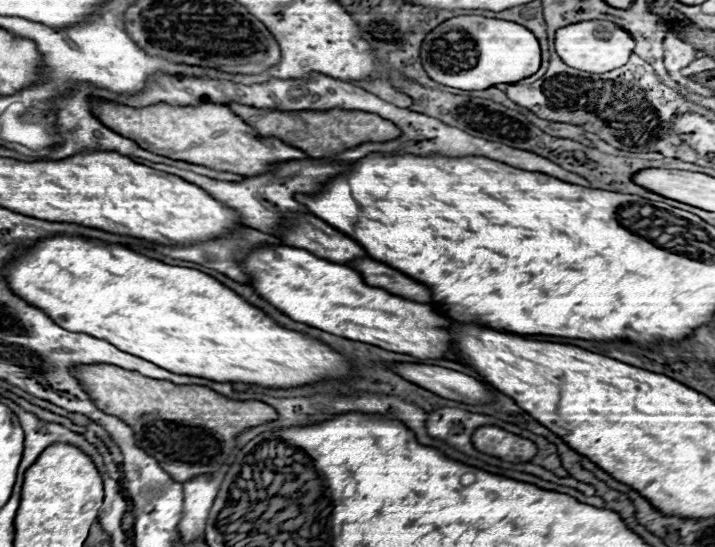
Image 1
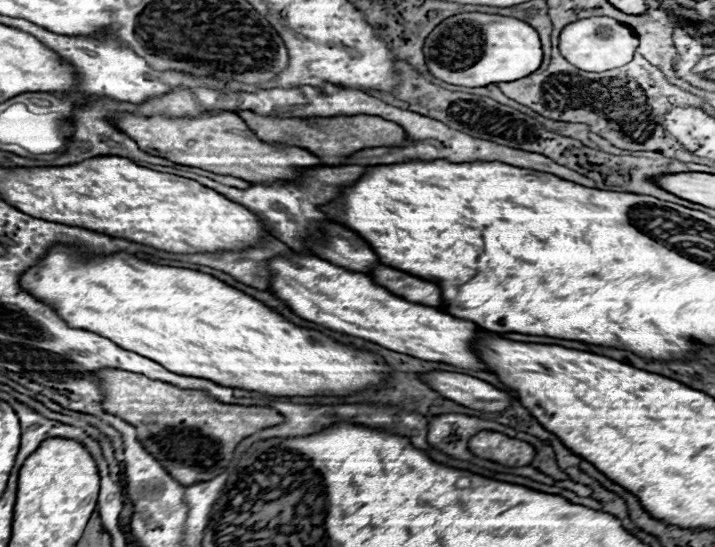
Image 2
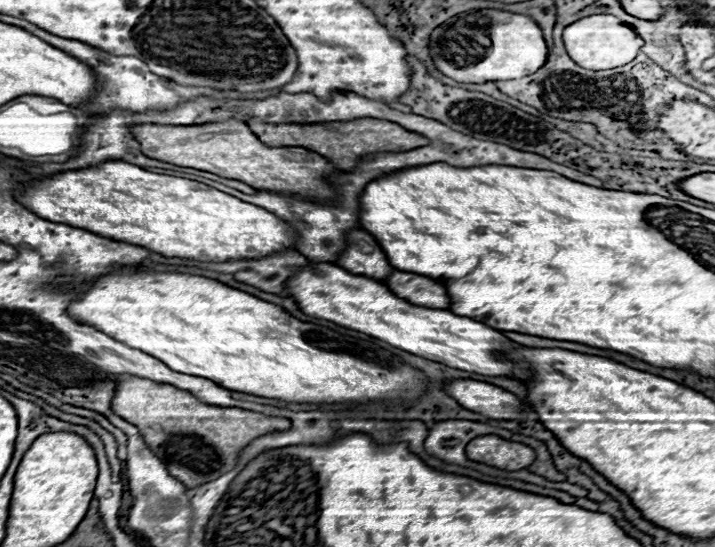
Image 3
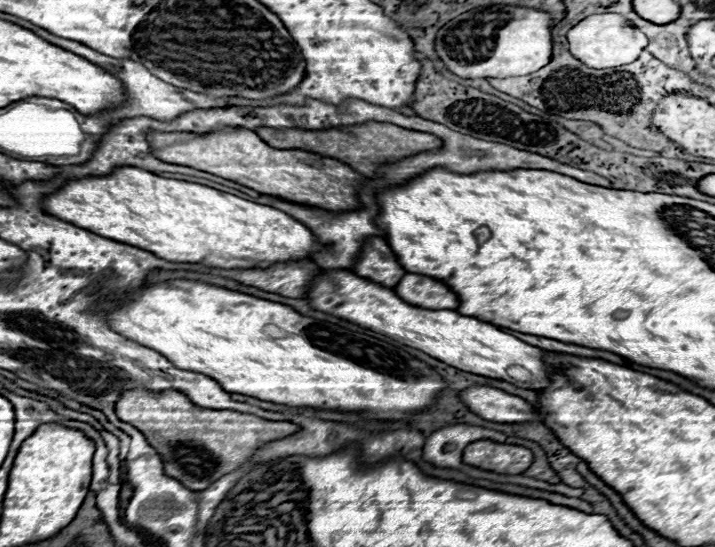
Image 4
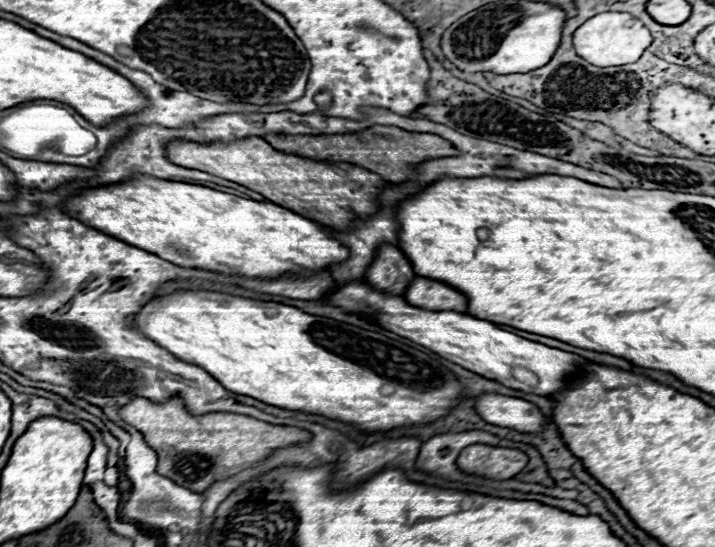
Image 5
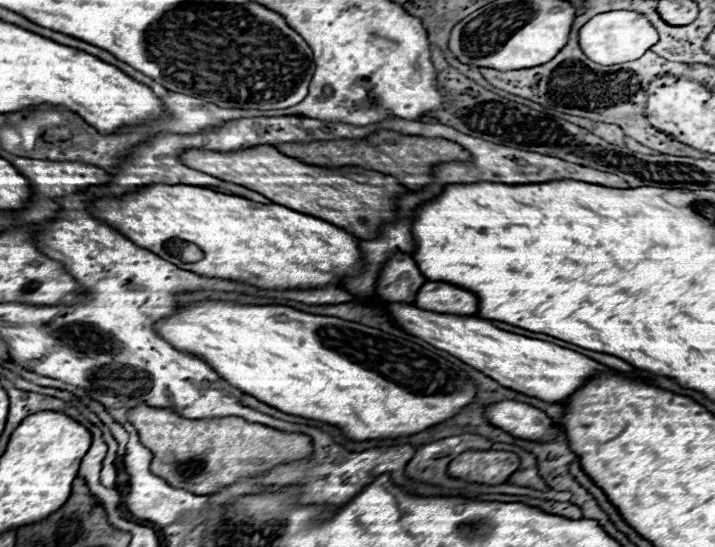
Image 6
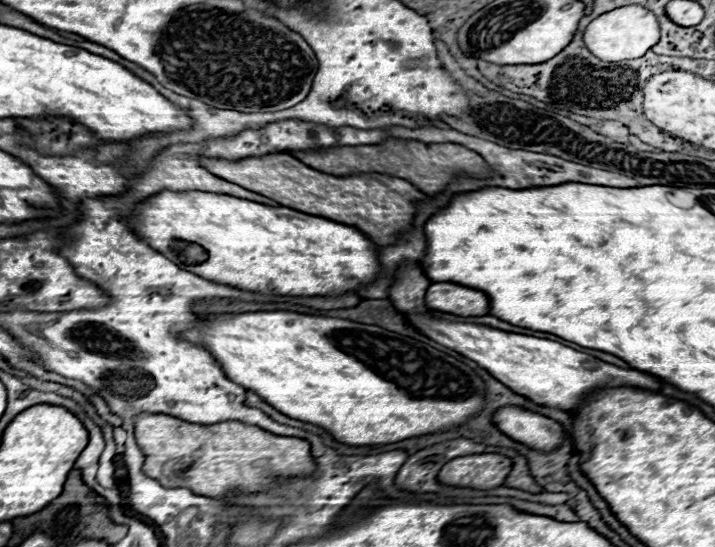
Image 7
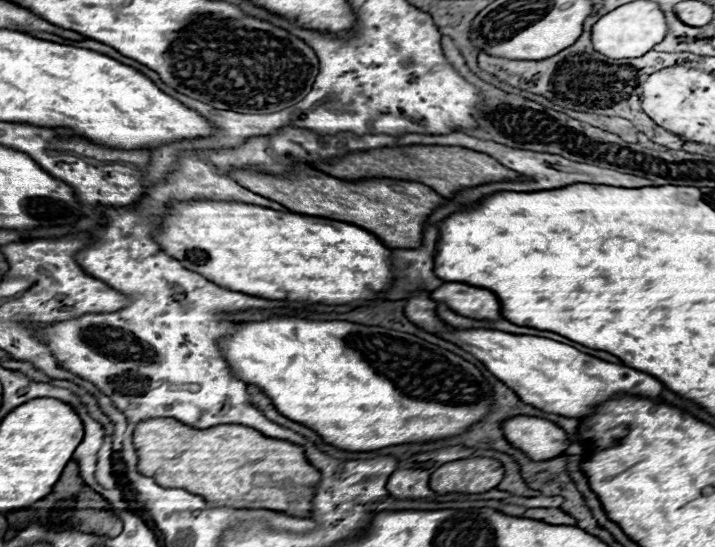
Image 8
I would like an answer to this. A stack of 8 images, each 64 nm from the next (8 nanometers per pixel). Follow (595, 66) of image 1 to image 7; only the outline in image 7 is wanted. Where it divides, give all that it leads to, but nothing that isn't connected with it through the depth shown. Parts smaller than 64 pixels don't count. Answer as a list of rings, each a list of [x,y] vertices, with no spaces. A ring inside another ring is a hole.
[[[628,4],[616,10],[610,10],[596,20],[592,20],[584,32],[584,42],[588,50],[604,62],[620,62],[620,60],[634,60],[644,56],[652,46],[660,40],[660,24],[654,12],[640,4]]]

